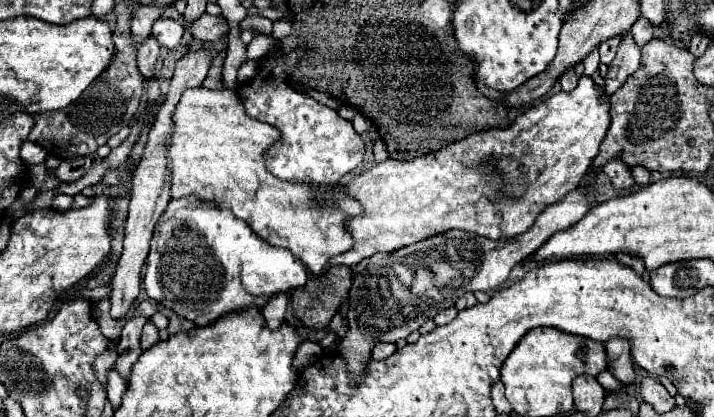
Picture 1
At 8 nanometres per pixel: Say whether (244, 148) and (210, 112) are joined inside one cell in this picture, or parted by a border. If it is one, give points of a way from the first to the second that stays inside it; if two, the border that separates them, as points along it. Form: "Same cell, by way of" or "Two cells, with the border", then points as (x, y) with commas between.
Same cell, by way of (225, 137)

